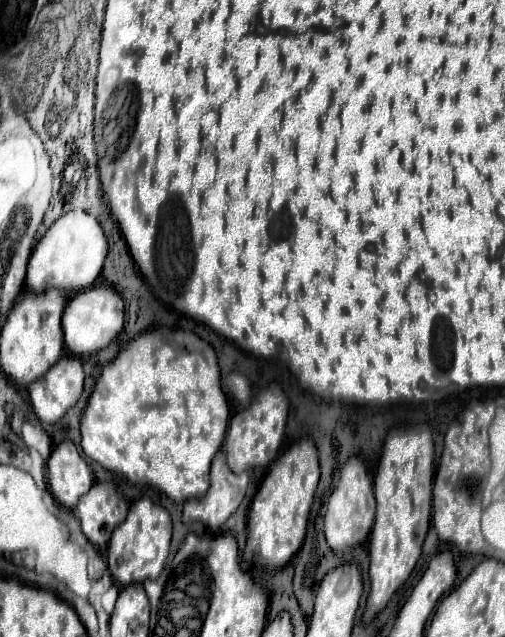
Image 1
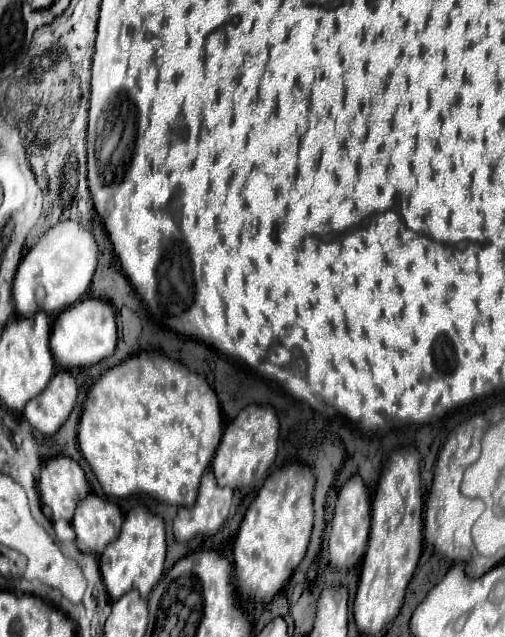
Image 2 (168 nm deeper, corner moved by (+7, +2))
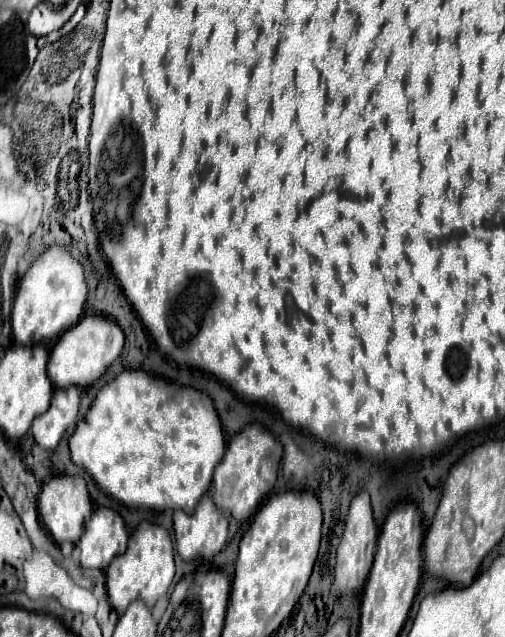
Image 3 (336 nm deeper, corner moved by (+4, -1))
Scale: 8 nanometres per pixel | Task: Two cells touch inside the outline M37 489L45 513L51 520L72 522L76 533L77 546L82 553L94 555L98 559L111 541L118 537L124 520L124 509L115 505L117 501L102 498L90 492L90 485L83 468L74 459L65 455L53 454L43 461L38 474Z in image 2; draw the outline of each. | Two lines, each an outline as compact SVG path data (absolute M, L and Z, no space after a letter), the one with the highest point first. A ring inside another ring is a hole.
M53 454L43 461L38 474L37 489L45 513L54 521L65 519L72 522L76 505L90 493L90 485L83 468L71 457L58 454Z
M90 492L82 499L72 517L77 546L82 553L98 559L111 541L118 537L124 520L124 509L115 505L117 501L102 498Z

